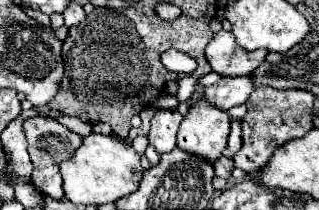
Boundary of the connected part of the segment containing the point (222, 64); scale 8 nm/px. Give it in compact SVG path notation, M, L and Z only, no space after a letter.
M225 29L215 33L205 49L205 57L207 57L209 65L221 77L249 75L255 67L259 67L263 63L265 55L267 55L265 49L257 49L251 53L243 51L235 43L235 35Z

